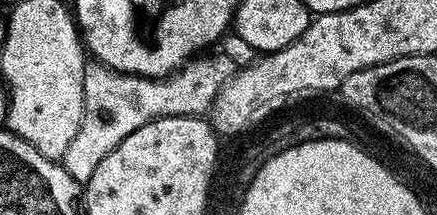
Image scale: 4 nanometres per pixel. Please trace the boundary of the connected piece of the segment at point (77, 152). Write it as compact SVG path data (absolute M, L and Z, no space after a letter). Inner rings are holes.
M218 52L200 53L165 78L139 78L135 74L111 70L100 62L88 61L83 81L85 108L81 128L77 128L77 136L73 136L69 148L65 148L65 156L61 160L65 172L69 172L75 182L86 184L93 172L97 172L97 164L101 164L101 160L105 160L105 156L125 140L125 136L133 136L137 128L158 118L206 115L236 69L229 56Z

